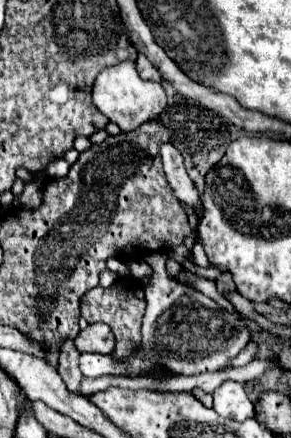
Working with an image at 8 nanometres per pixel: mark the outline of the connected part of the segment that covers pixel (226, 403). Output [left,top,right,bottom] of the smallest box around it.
[214,381,254,421]

